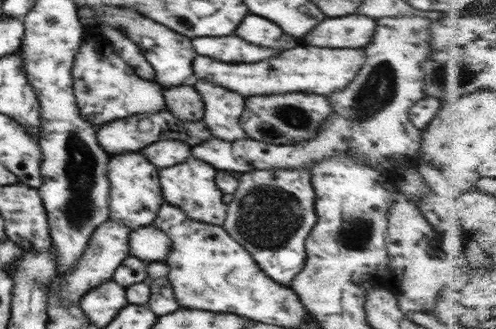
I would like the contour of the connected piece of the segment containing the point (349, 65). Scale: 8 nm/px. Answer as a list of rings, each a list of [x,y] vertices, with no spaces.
[[[295,47],[283,51],[277,57],[267,61],[239,65],[239,63],[223,63],[211,57],[197,55],[193,59],[193,75],[197,79],[213,81],[225,89],[237,91],[239,95],[269,95],[269,93],[319,93],[329,95],[341,91],[357,73],[365,61],[363,49],[321,49],[321,47]]]

